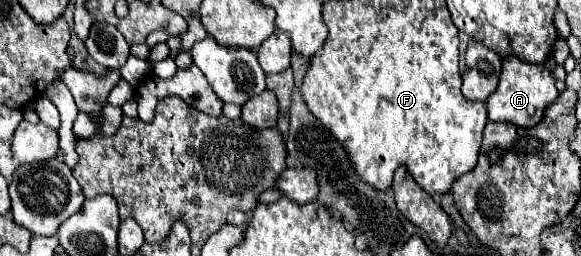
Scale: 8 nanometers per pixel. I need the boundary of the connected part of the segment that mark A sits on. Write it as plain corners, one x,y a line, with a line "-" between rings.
507,56
503,60
503,70
499,76
497,90
489,96
487,114
493,122
509,122
521,128
530,128
537,125
543,118
545,108
557,98
555,80
549,74
549,70
541,64
523,64
517,56

